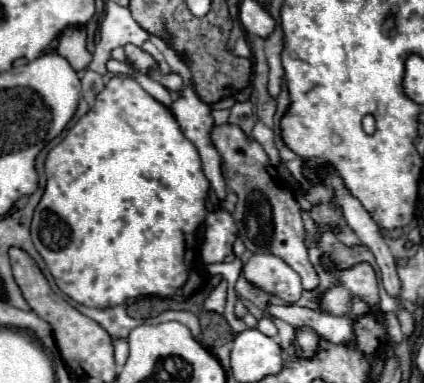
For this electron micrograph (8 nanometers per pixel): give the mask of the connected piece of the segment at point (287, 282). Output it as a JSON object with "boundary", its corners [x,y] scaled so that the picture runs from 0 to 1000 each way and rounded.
{"boundary":[[[594,666],[575,692],[575,723],[618,760],[665,775],[675,791],[698,791],[712,770],[708,718],[651,666]]]}

